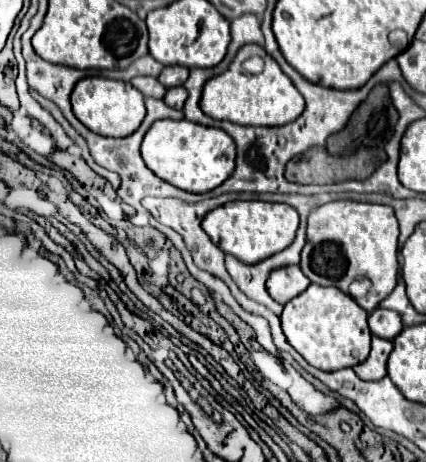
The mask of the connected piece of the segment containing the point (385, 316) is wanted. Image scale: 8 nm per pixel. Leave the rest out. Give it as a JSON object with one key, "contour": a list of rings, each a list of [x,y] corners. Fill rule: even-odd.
{"contour":[[[375,309],[369,315],[369,329],[373,335],[381,337],[381,339],[389,339],[393,341],[401,329],[403,329],[403,321],[399,317],[399,313],[389,311],[389,309]]]}

